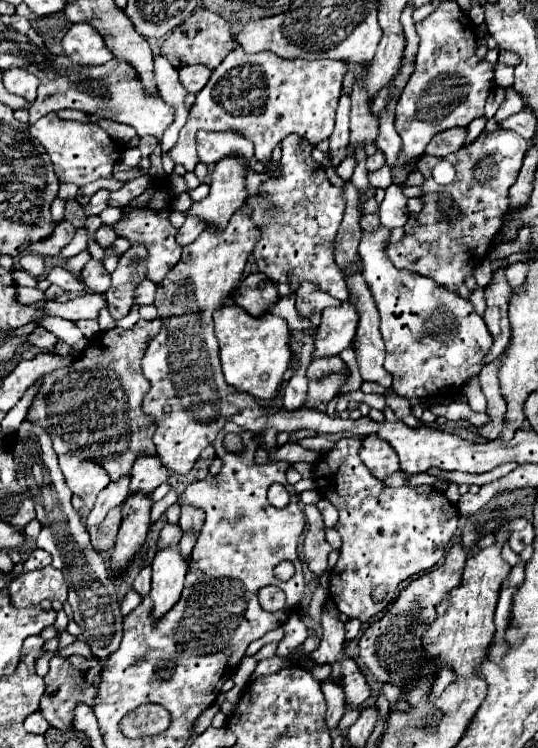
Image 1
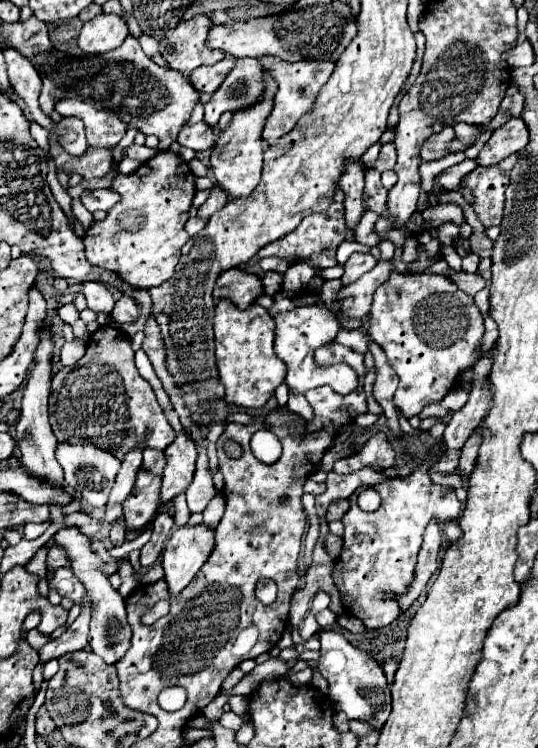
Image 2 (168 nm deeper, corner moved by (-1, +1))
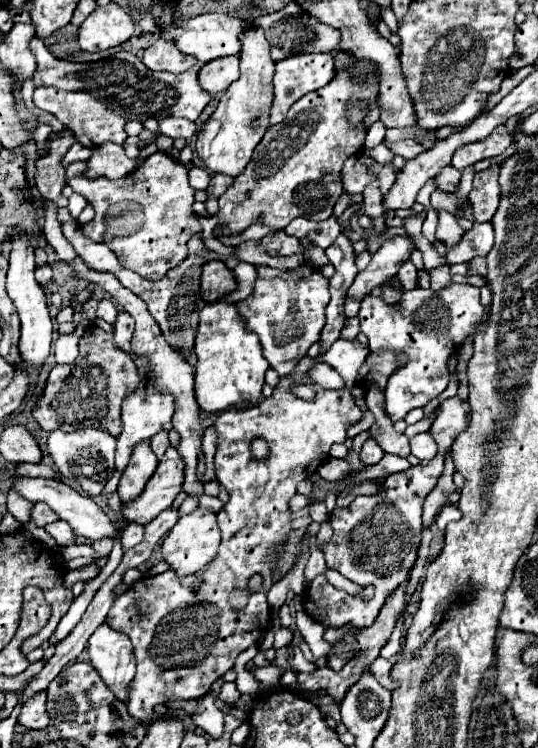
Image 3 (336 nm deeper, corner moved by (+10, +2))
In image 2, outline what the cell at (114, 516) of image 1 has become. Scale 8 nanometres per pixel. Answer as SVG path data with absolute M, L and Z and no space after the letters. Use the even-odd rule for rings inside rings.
M115 522L115 524L111 524L111 532L109 532L109 540L111 540L111 544L113 546L121 546L123 542L125 542L125 528L119 524L119 522Z

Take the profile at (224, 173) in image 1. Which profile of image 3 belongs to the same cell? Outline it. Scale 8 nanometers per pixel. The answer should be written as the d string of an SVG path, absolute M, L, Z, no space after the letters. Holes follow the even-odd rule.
M250 25L240 33L242 49L240 49L240 79L230 85L230 89L222 95L212 117L202 125L196 141L196 153L200 161L206 165L210 173L226 173L230 177L238 177L248 165L252 151L262 141L264 133L270 127L270 107L274 101L272 77L274 77L274 61L270 57L270 43L264 37L264 29Z

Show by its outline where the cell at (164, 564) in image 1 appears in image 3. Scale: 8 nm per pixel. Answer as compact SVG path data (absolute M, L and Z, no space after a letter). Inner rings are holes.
M198 507L196 511L182 515L178 519L178 523L172 527L172 531L164 537L162 543L162 555L164 561L180 575L190 575L196 573L200 569L204 569L218 553L218 545L220 545L220 529L216 525L216 513L212 509L204 509Z

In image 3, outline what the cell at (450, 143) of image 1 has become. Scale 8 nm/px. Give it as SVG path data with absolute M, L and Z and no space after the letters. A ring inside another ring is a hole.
M404 139L398 143L388 143L386 145L394 155L400 155L404 159L414 159L416 155L420 155L424 151L424 147L420 143L416 143L414 139Z

